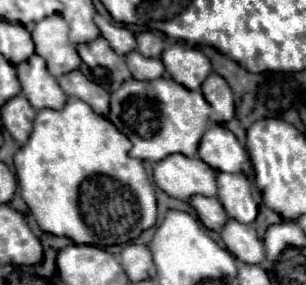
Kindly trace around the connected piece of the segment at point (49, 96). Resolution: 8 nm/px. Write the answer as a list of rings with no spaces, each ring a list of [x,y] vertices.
[[[39,55],[29,57],[27,61],[19,63],[17,77],[21,81],[23,95],[29,99],[29,103],[39,109],[63,109],[67,95],[59,87],[57,79],[49,75],[45,61]]]

